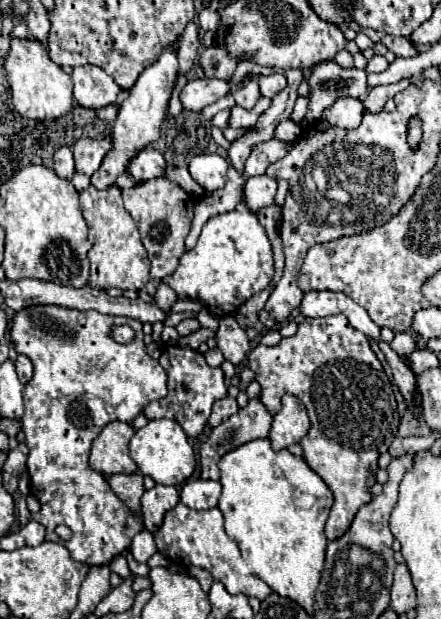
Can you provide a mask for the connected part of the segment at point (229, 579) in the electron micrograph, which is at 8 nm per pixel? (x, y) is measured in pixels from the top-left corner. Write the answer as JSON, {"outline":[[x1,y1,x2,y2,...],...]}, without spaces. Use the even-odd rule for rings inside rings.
{"outline":[[178,503,172,511,168,511,164,515,164,521,160,525,162,529,158,529,154,533,158,551,162,555,166,555,166,559,170,559,172,563,184,563,184,565,196,565,202,567,206,571,212,573,212,577,216,581,222,581,226,585,226,589,236,595,236,593,244,593,244,595,252,595,258,597,260,601,266,599,272,589,256,575,242,575,240,573,240,549,238,545,224,533,224,523,222,523,222,513,218,507,208,509,208,511,194,511,190,507,186,507,184,503],[160,533,162,533,162,541,160,541]]}

